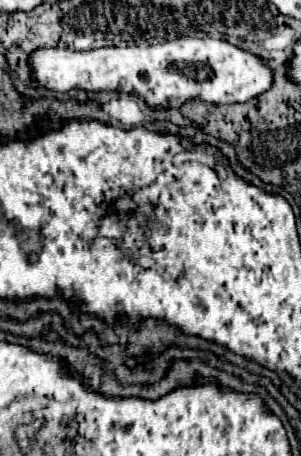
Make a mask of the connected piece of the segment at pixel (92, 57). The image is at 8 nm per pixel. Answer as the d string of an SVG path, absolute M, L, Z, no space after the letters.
M180 37L158 43L158 47L104 47L82 53L68 49L42 49L32 53L30 65L34 69L36 85L54 91L118 89L142 95L150 105L158 103L158 107L178 107L188 99L244 103L268 91L274 83L268 59L212 37Z

